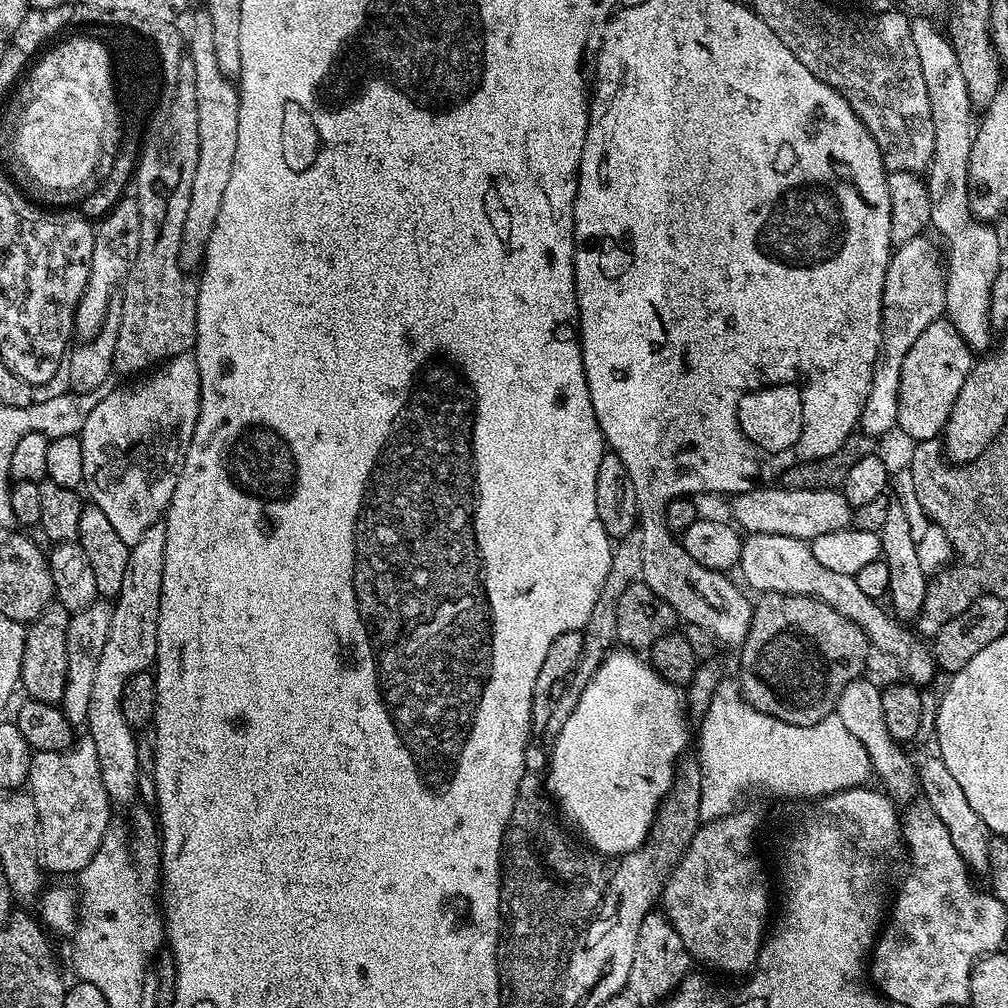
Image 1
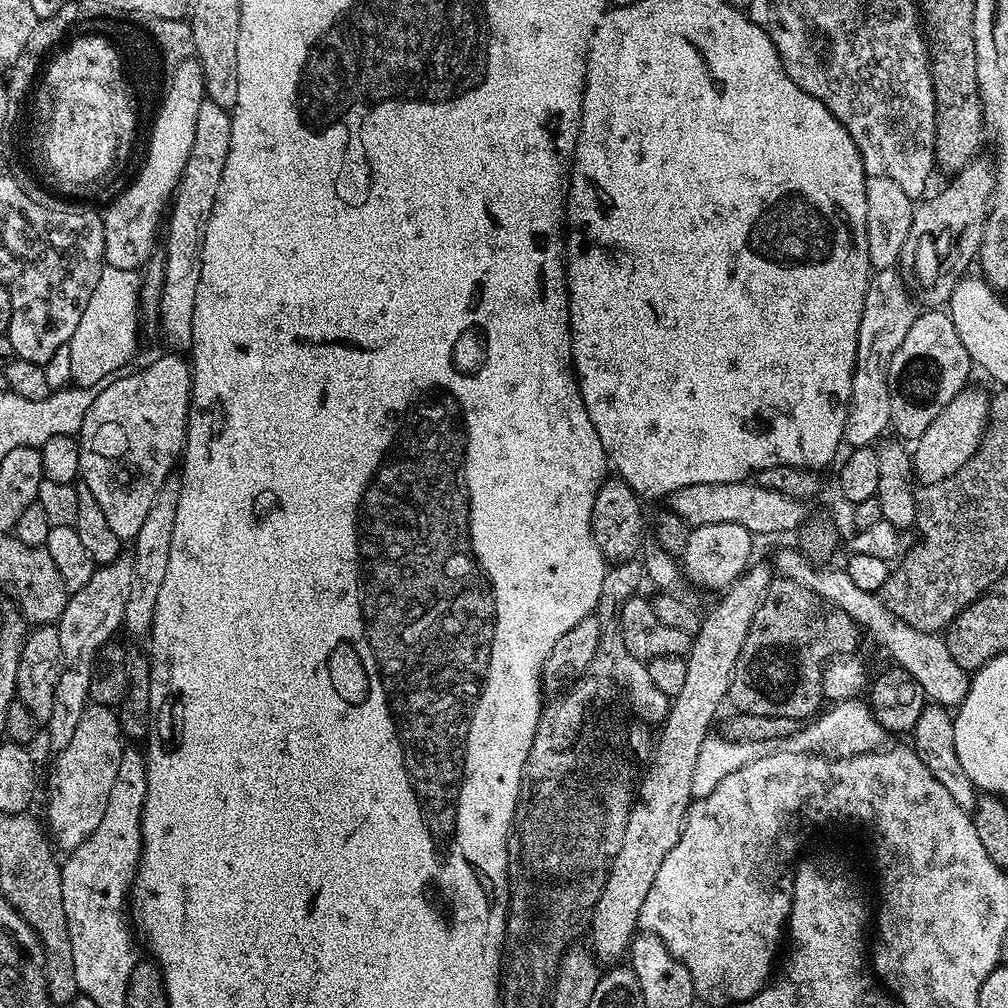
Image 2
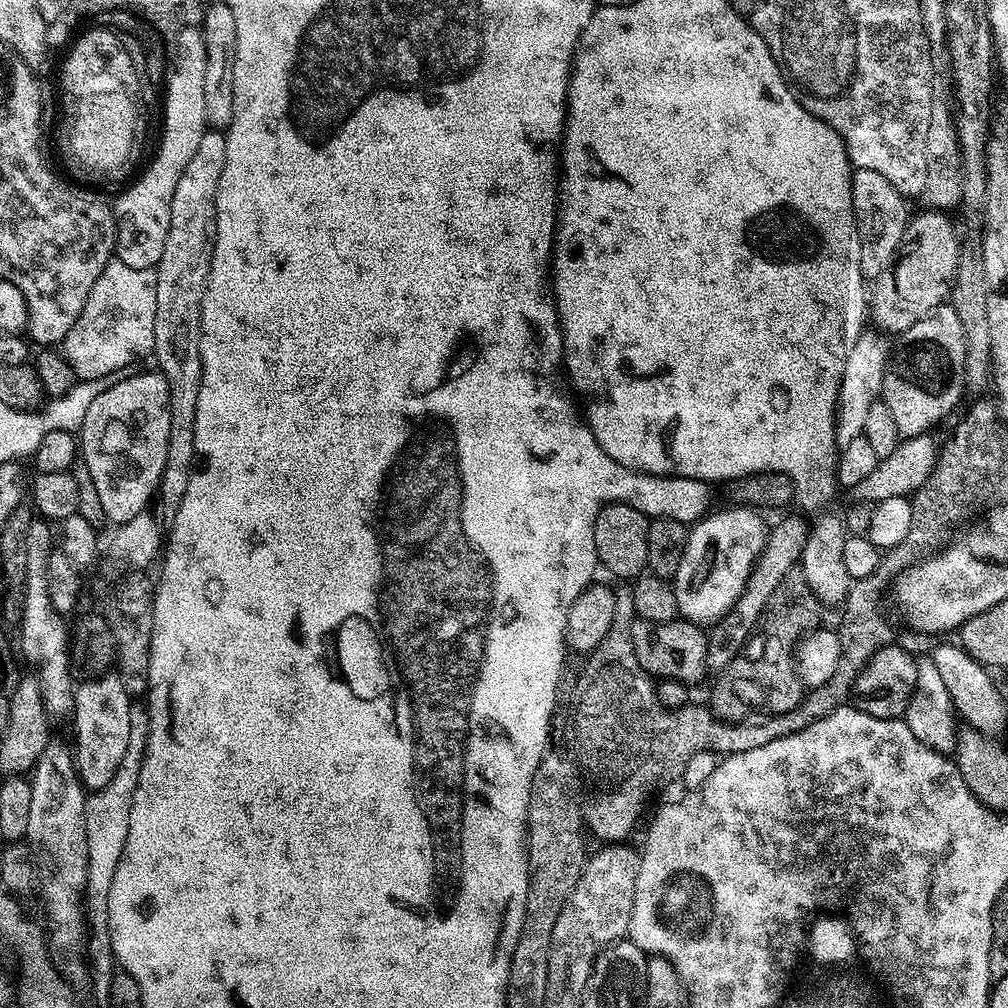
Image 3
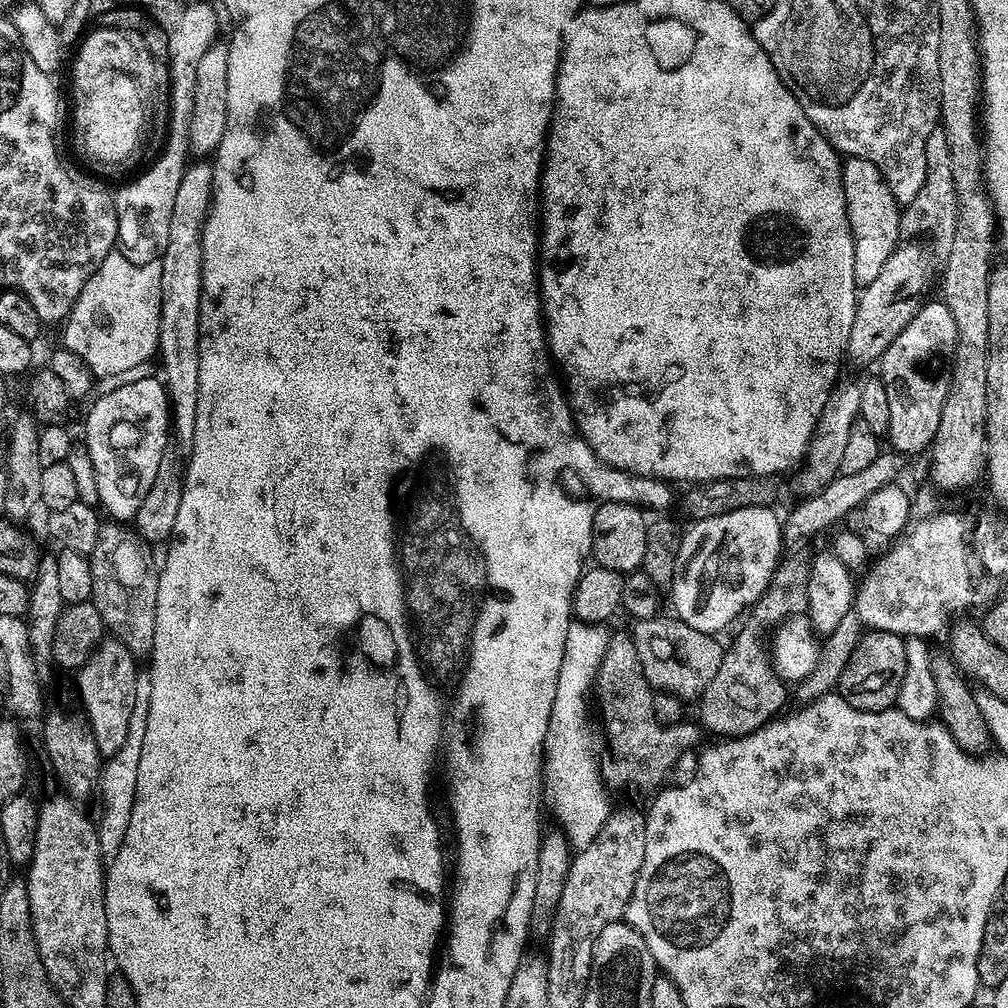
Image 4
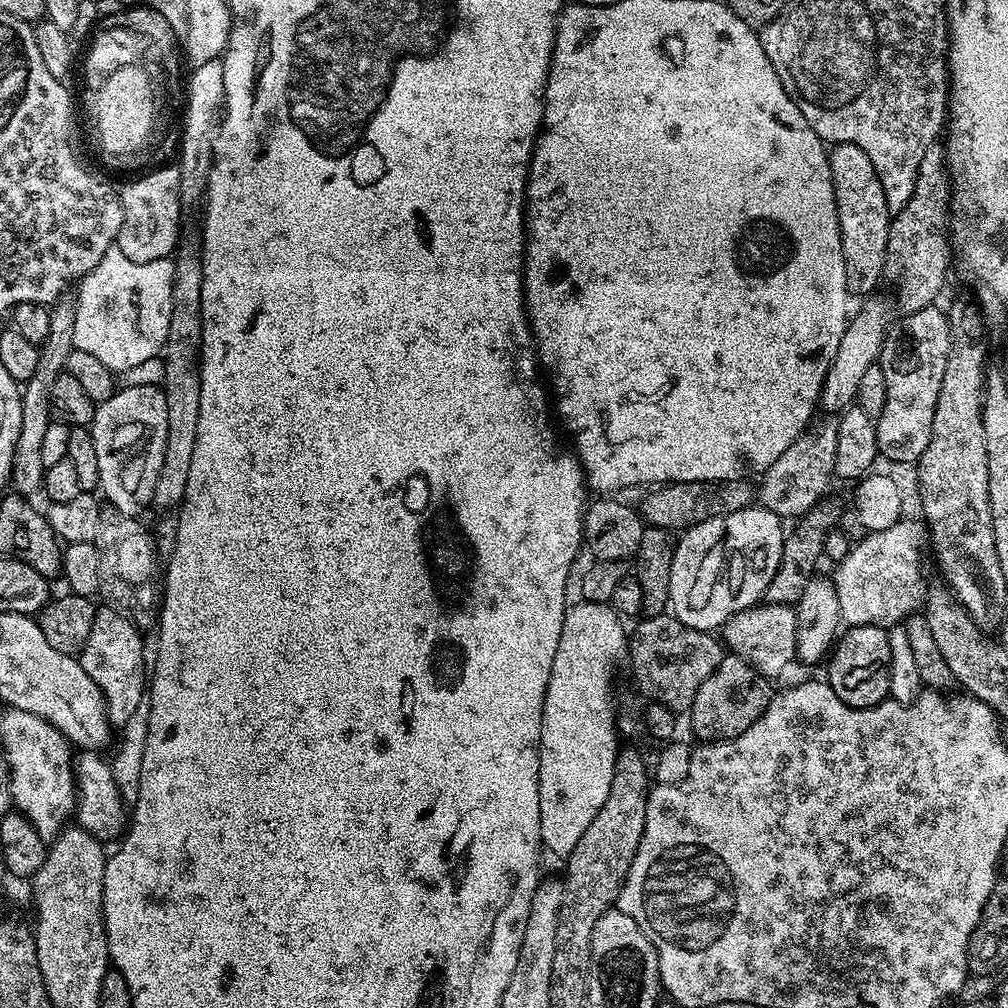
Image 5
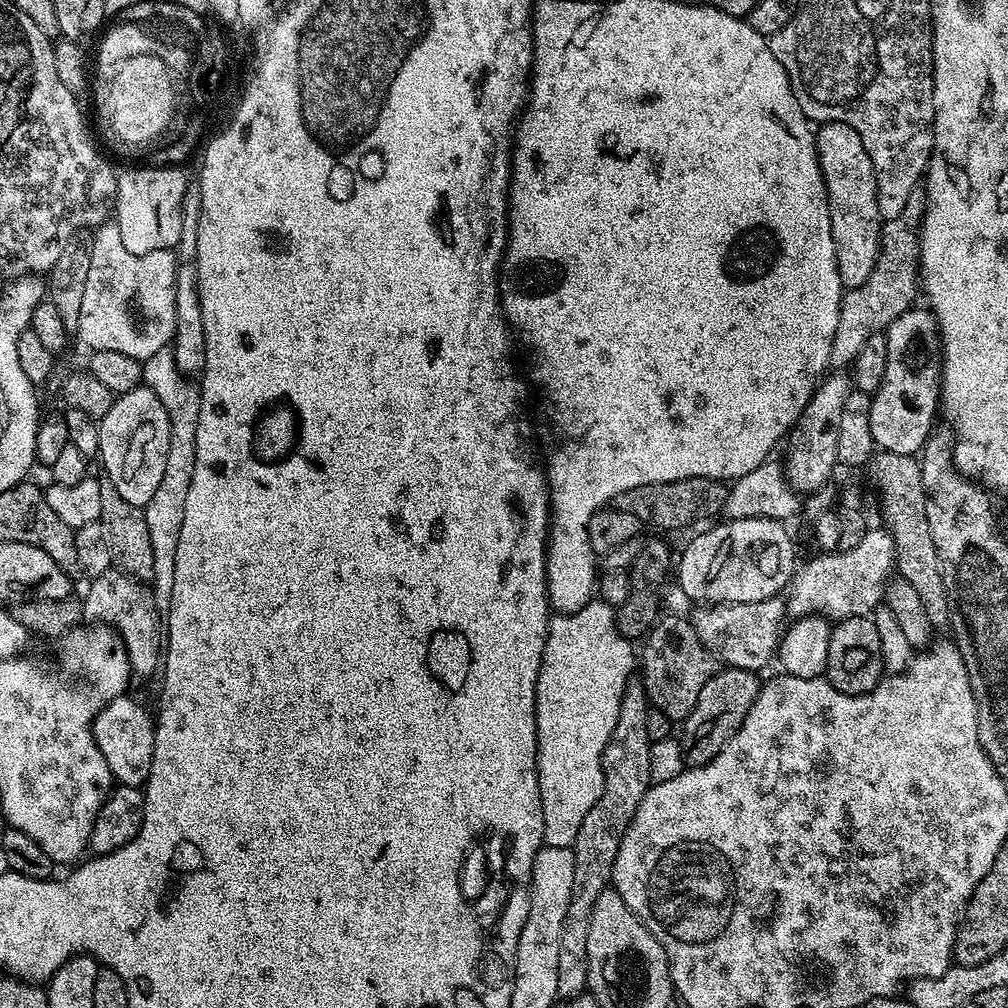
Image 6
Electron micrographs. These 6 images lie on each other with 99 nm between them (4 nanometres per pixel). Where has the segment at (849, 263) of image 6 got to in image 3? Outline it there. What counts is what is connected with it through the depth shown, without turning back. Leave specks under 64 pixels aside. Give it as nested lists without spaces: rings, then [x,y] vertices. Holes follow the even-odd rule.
[[[855,169],[852,173],[852,201],[860,239],[862,274],[865,281],[876,282],[887,273],[904,244],[904,231],[910,219],[909,201],[882,174],[875,170]]]

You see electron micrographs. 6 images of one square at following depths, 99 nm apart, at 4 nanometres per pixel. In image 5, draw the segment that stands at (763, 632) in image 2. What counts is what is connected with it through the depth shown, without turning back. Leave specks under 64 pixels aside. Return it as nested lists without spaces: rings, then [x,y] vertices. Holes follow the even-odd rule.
[[[832,499],[819,500],[806,515],[793,523],[796,525],[785,535],[778,570],[774,578],[770,578],[770,586],[766,586],[764,591],[764,600],[767,603],[795,605],[796,601],[802,598],[802,590],[806,590],[806,582],[810,582],[812,577],[817,575],[816,563],[824,556],[824,537],[839,525],[846,507],[845,501]],[[725,655],[718,670],[714,670],[714,674],[710,674],[710,678],[698,686],[698,694],[690,709],[692,732],[697,736],[697,741],[733,740],[742,734],[742,730],[750,730],[750,726],[762,718],[766,706],[773,698],[774,688],[768,684],[771,684],[769,677],[761,674],[743,658]]]

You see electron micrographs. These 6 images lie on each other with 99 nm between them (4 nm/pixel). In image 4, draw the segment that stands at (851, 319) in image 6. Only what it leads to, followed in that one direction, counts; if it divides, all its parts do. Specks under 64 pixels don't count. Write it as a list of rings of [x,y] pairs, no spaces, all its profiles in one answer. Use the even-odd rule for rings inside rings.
[[[936,127],[926,138],[926,182],[918,190],[914,202],[903,205],[900,213],[901,233],[925,232],[936,242],[935,251],[941,257],[950,254],[950,245],[954,242],[954,226],[958,226],[958,194],[954,194],[954,173],[950,167],[950,146],[946,146],[946,134],[943,127]]]

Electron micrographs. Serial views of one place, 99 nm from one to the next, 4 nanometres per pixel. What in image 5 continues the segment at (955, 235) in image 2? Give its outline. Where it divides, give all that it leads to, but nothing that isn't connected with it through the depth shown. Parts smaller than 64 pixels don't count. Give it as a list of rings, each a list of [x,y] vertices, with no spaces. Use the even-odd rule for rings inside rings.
[[[868,298],[863,301],[860,313],[849,319],[846,330],[842,334],[842,342],[838,342],[838,354],[832,360],[830,370],[824,379],[820,391],[819,407],[825,413],[836,414],[849,407],[858,394],[858,386],[866,374],[866,370],[880,359],[880,351],[884,349],[884,339],[887,338],[892,320],[892,304],[888,300],[874,300]]]

